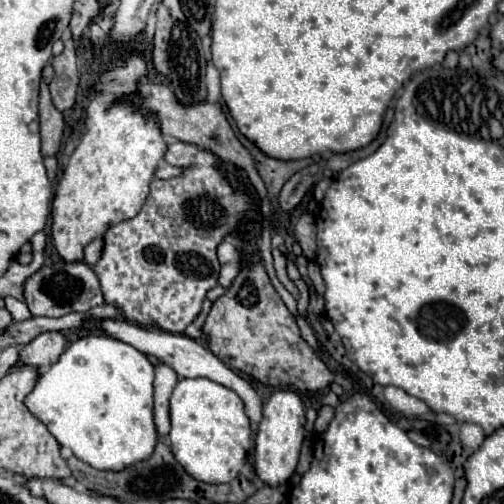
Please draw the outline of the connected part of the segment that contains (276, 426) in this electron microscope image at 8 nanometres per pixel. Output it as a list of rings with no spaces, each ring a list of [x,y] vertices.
[[[291,390],[275,392],[263,408],[263,420],[259,422],[259,430],[255,436],[257,478],[271,488],[285,484],[297,468],[303,438],[305,438],[305,410],[303,410],[303,402],[299,394]]]

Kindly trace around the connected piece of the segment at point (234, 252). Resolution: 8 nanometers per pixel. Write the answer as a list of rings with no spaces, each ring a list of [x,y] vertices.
[[[229,234],[223,238],[223,242],[217,246],[217,258],[221,262],[219,284],[229,288],[233,278],[237,276],[239,262],[243,260],[243,254],[239,252],[239,238],[235,234]]]

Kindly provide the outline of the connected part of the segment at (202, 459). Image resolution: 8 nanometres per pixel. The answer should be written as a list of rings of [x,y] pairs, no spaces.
[[[181,378],[173,388],[171,396],[171,450],[177,462],[185,468],[185,472],[199,482],[205,484],[223,484],[237,478],[239,470],[247,462],[247,454],[251,450],[251,422],[245,414],[243,400],[229,388],[209,380],[209,378]]]

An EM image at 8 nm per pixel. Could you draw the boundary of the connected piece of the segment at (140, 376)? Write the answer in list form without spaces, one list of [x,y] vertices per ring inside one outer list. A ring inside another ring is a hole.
[[[83,336],[65,348],[65,354],[43,374],[39,374],[35,388],[27,394],[25,406],[29,412],[45,422],[47,430],[61,446],[73,450],[73,454],[85,464],[97,470],[123,470],[137,460],[151,456],[157,442],[153,424],[153,366],[137,348],[107,336]]]

